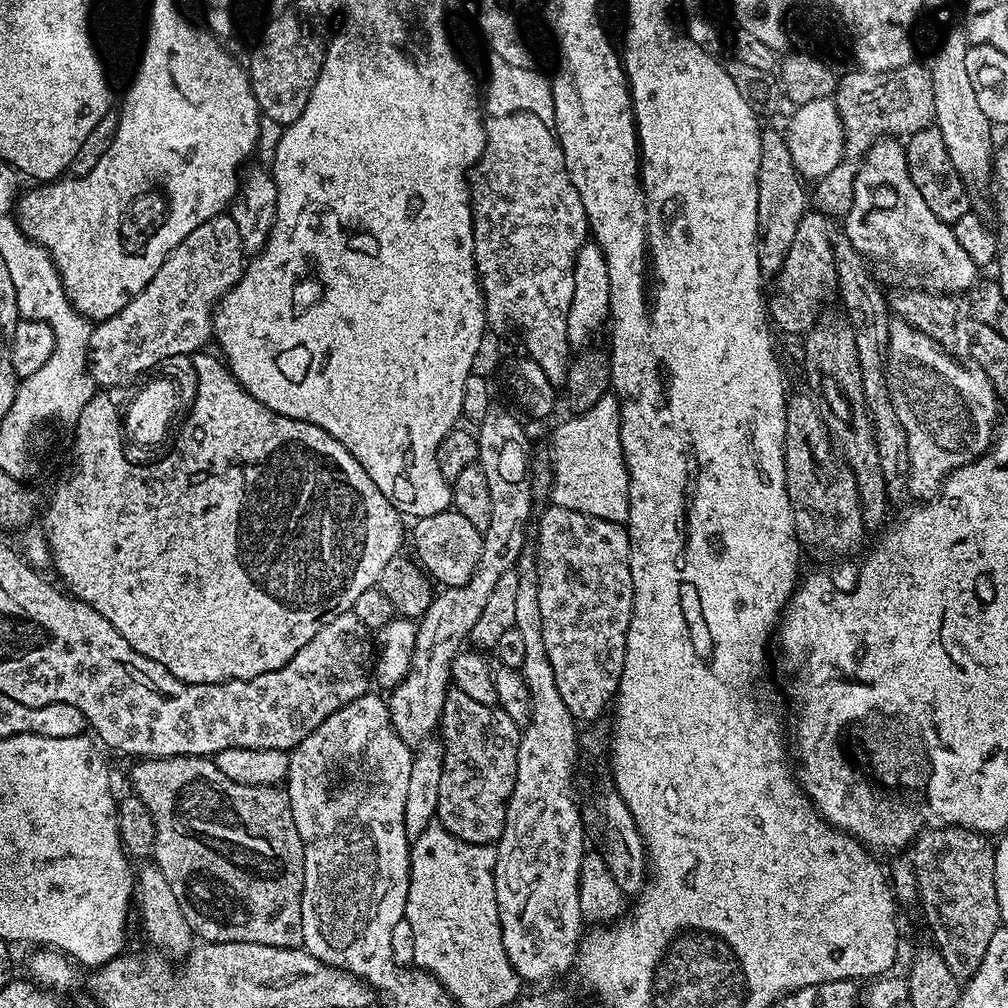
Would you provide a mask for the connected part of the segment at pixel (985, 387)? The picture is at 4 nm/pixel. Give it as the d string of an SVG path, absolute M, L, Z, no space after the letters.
M899 318L889 323L886 367L894 410L906 430L908 486L913 497L927 502L939 496L949 474L991 449L998 432L998 393L981 368L952 356Z

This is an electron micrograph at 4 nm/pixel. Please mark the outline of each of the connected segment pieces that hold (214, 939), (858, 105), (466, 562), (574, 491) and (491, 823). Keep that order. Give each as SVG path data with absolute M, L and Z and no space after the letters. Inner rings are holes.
M162 756L159 758L144 758L132 768L131 791L150 810L154 822L154 838L150 845L151 859L155 861L158 869L162 870L171 893L178 898L179 909L183 917L192 927L193 933L201 941L210 944L222 942L258 942L262 946L278 946L279 948L298 948L303 945L302 938L302 886L304 885L304 843L298 834L298 826L294 826L294 814L290 806L290 798L287 791L280 786L242 786L238 782L230 782L222 770L218 770L215 759L203 756ZM204 868L212 879L216 889L212 896L216 904L224 908L224 912L204 912Z
M913 62L894 71L852 70L837 79L832 99L844 125L845 141L860 142L861 153L867 153L878 140L906 138L933 123L934 94L930 71L924 64Z
M454 510L419 517L410 528L410 544L416 547L415 559L437 585L453 588L470 582L484 549L483 535L467 518Z
M607 394L586 410L572 414L556 428L552 436L550 459L550 497L558 508L578 510L606 522L621 526L628 523L630 494L628 493L628 467L622 454L620 437L620 402Z
M452 686L440 716L440 728L444 732L444 765L436 820L459 840L495 845L506 826L508 799L516 785L521 725L500 707L474 702L470 694Z

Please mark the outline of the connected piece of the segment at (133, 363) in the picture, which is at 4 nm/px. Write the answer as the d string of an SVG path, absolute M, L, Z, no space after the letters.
M231 214L215 216L202 222L202 226L195 230L190 230L190 234L186 234L186 238L182 238L182 242L174 246L166 262L158 266L158 274L150 278L146 290L142 290L142 294L135 296L118 314L99 321L93 327L90 349L92 379L105 389L116 390L124 386L119 384L132 379L135 381L143 374L151 372L153 368L163 364L166 358L201 351L205 347L204 343L213 339L212 314L216 305L240 281L245 267L246 253L242 238L238 235L238 222L234 222Z

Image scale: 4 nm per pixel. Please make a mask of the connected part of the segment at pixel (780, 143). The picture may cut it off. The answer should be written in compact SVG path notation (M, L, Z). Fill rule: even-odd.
M763 129L760 135L758 178L758 232L756 248L761 275L775 277L794 243L798 223L808 210L802 178L793 164L785 135L778 129Z

